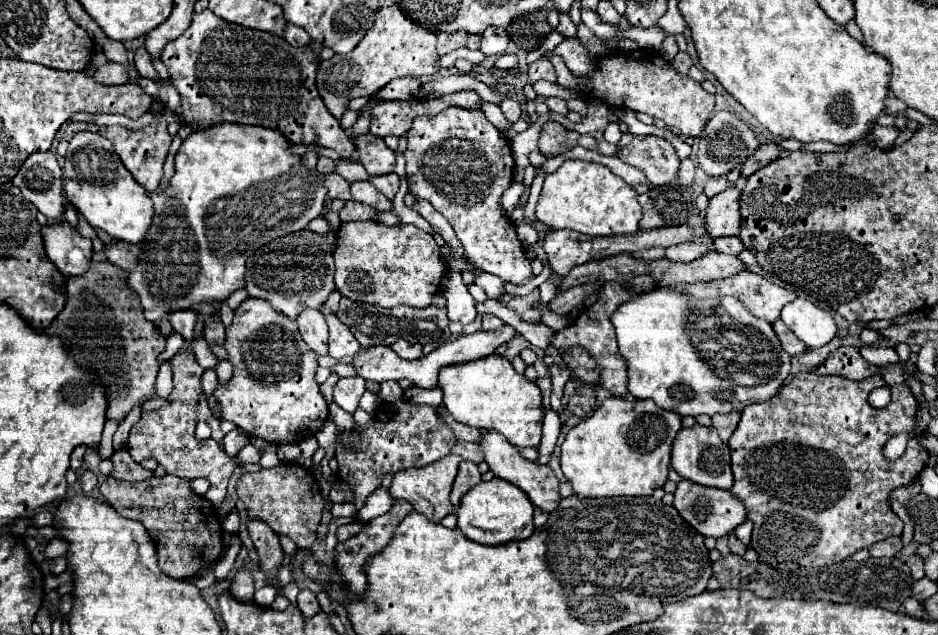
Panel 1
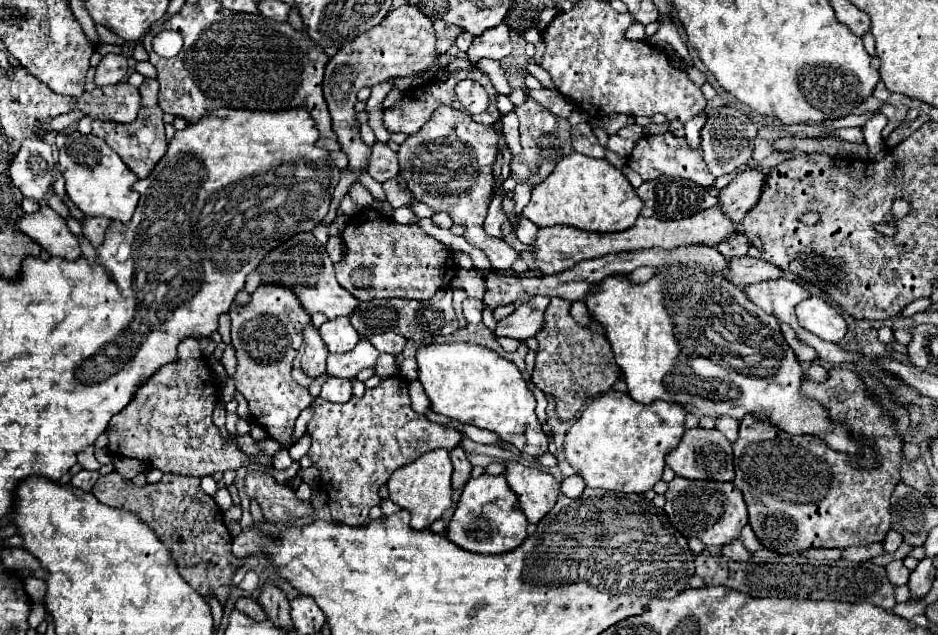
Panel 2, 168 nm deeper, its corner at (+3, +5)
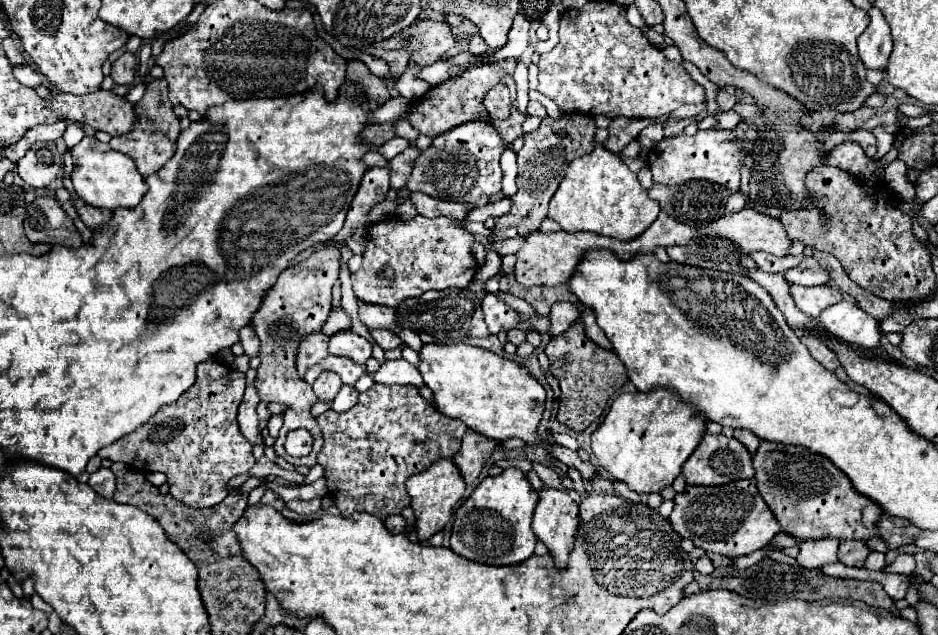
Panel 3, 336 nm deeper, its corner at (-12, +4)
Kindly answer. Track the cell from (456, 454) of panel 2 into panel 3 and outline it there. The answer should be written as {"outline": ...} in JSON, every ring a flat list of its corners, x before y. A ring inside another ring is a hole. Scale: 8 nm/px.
{"outline":[[468,430,464,434,462,448,452,458,452,462,458,466,458,470,460,470,466,484,472,484,478,478,478,474,482,472,486,460,492,456,496,446,498,446,496,440,492,440,484,434,478,434,474,430]]}

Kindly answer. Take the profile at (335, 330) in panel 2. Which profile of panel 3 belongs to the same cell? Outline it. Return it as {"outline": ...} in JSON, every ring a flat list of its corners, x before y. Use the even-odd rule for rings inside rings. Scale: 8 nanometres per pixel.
{"outline":[[340,332,340,334,334,334,330,338,330,348,328,352,332,356,344,356,344,358,350,358,354,360,356,364,366,364,366,360,372,356,372,344,354,334,354,332]]}

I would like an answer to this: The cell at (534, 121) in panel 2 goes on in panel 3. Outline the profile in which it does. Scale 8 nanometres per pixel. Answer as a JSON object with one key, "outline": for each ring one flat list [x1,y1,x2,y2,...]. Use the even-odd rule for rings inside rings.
{"outline":[[566,114,560,122,544,118,536,132,524,136,524,148,518,152,518,176,516,176,518,192,508,196,512,200,512,208,508,214,496,218,494,236,490,238,490,242,522,238,526,234,540,230,540,224,548,216,548,202,558,190,558,184,562,182,568,164,574,158,580,158,594,150,594,134,596,124,592,116]]}

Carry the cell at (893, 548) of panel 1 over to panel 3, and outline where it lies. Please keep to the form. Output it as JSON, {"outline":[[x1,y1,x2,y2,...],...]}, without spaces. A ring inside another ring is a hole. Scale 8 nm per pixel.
{"outline":[[842,540,840,548,838,548,838,562,842,562,844,566,862,568,868,554,870,554,870,550,868,550,868,546,864,546,864,542]]}

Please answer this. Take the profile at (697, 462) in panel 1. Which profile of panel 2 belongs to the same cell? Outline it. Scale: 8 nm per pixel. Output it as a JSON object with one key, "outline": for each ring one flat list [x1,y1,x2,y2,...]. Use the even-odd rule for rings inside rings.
{"outline":[[687,429,679,441,679,445,667,453,665,461,679,477,685,479,713,479,713,481,733,481,733,451,731,443,725,435,721,435,717,429]]}

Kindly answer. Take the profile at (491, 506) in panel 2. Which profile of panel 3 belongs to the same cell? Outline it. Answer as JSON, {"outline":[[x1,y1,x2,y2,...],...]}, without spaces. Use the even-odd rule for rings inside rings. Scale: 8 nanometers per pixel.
{"outline":[[506,468,496,478,488,476,456,510,450,550,466,560,488,566,514,566,528,560,536,546,536,536,530,526,536,504,538,492,530,486,526,472,520,468]]}

